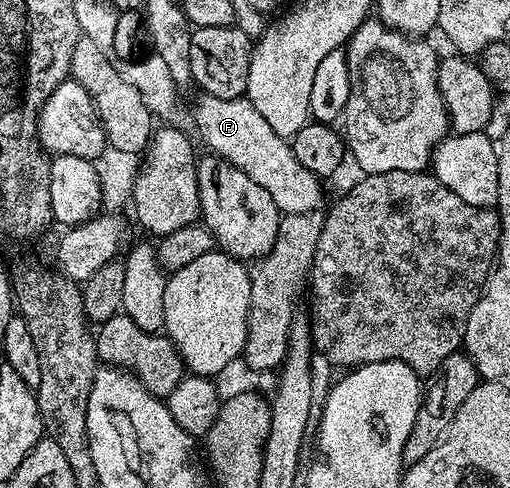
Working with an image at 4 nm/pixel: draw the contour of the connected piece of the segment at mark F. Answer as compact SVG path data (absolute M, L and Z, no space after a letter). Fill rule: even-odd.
M209 93L200 95L196 106L192 109L192 125L196 128L195 136L198 139L200 136L201 141L208 148L205 150L209 154L229 161L231 165L238 167L238 171L246 171L246 175L250 175L250 179L254 179L254 183L258 183L258 187L264 188L270 194L270 199L274 199L281 214L315 213L321 208L320 204L324 201L324 193L320 190L321 178L306 171L306 167L302 167L302 163L298 163L291 144L285 138L280 137L278 131L274 131L274 127L270 127L270 123L266 123L266 119L262 119L262 115L258 115L258 107L249 103L247 96L218 99Z

